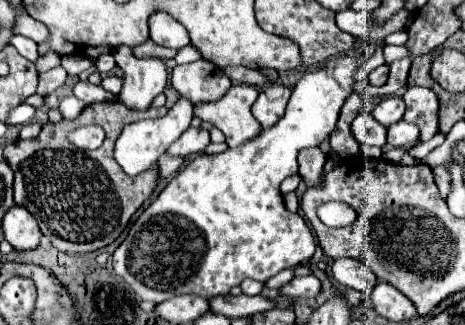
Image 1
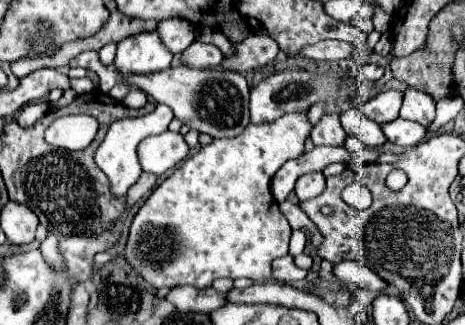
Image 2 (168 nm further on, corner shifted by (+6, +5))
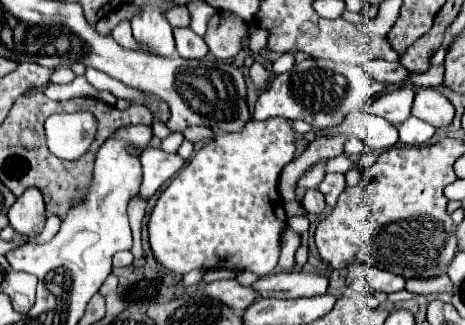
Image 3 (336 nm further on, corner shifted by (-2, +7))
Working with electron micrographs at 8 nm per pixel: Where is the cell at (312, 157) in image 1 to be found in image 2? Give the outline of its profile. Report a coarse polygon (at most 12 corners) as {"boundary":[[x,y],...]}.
{"boundary":[[322,173],[300,177],[298,201],[318,197],[326,179]]}

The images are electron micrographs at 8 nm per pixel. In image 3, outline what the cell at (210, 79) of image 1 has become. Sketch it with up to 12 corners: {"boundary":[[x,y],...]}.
{"boundary":[[216,13],[204,35],[216,59],[240,53],[246,23]]}

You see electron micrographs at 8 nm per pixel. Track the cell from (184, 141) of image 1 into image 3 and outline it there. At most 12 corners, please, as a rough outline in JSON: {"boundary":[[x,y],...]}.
{"boundary":[[148,147],[140,155],[142,197],[152,197],[182,167],[178,153]]}

